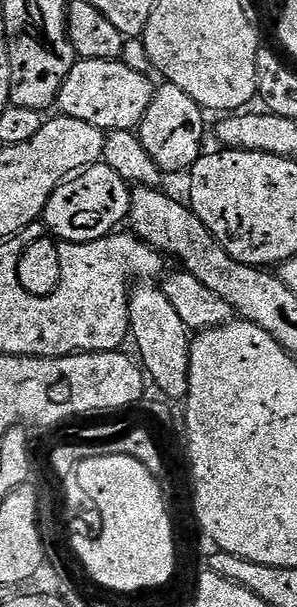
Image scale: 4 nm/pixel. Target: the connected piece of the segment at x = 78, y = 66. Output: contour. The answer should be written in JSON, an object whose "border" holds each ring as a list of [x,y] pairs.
{"border":[[[80,59],[70,69],[66,81],[60,90],[58,100],[61,116],[86,121],[86,125],[94,125],[105,133],[110,131],[130,131],[142,121],[146,109],[150,109],[150,101],[154,94],[154,83],[142,72],[134,72],[126,64],[115,59]]]}

